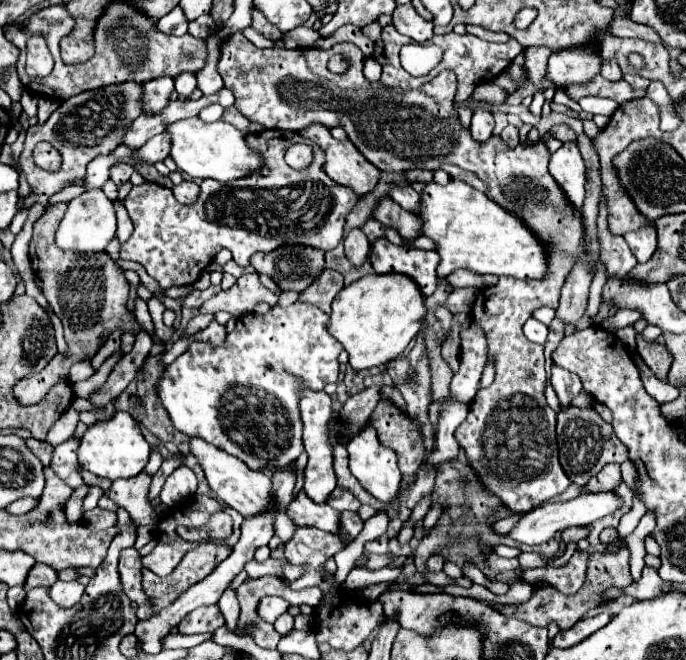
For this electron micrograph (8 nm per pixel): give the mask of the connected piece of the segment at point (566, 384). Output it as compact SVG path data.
M551 366L551 384L553 384L563 408L567 408L571 404L571 398L581 392L579 378L559 366Z

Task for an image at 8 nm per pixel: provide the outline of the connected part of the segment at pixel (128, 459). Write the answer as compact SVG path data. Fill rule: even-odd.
M115 412L115 416L107 422L99 422L91 428L81 438L81 446L77 450L79 454L79 464L83 470L89 470L95 476L107 478L107 480L117 480L117 478L133 478L139 472L143 472L145 464L149 462L151 446L139 432L137 420L127 414L127 412Z

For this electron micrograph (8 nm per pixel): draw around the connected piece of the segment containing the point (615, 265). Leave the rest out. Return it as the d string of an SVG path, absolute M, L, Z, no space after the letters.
M601 200L599 204L599 244L601 244L601 260L607 264L607 274L615 278L623 278L629 274L637 260L631 254L623 236L613 236L607 228L607 204Z

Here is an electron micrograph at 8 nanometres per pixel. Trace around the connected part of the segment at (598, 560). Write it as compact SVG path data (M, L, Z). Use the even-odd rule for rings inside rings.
M623 548L619 552L615 552L613 556L605 556L603 552L591 552L589 554L589 564L587 564L587 578L585 584L581 586L581 590L573 596L565 596L559 594L559 590L555 590L553 586L533 586L533 594L527 602L523 604L495 604L493 608L499 610L505 616L515 616L519 620L525 620L533 626L541 626L547 628L551 622L555 622L559 626L559 630L567 630L571 628L577 620L581 620L591 608L597 608L601 604L605 604L609 598L605 596L607 588L615 586L615 588L625 588L631 584L631 574L629 574L629 550Z

